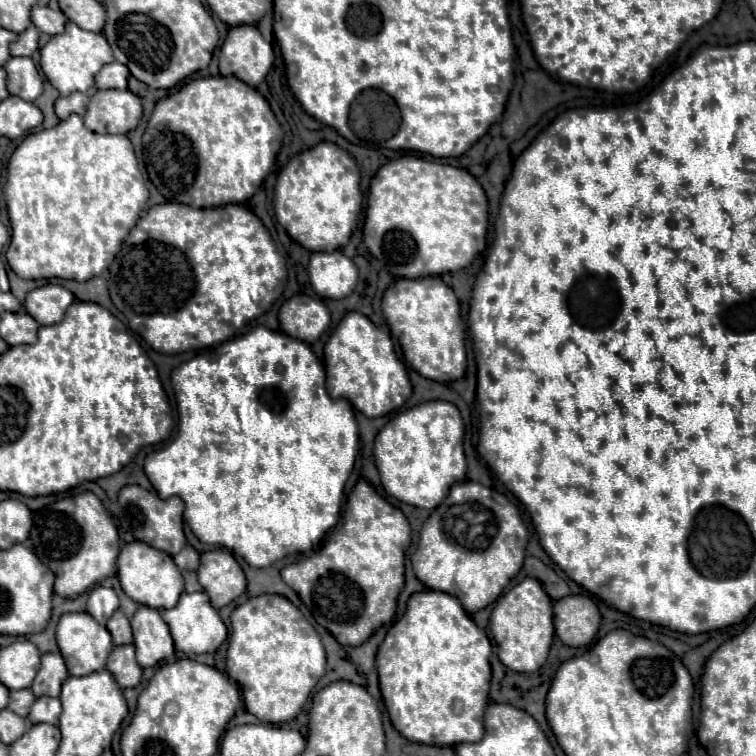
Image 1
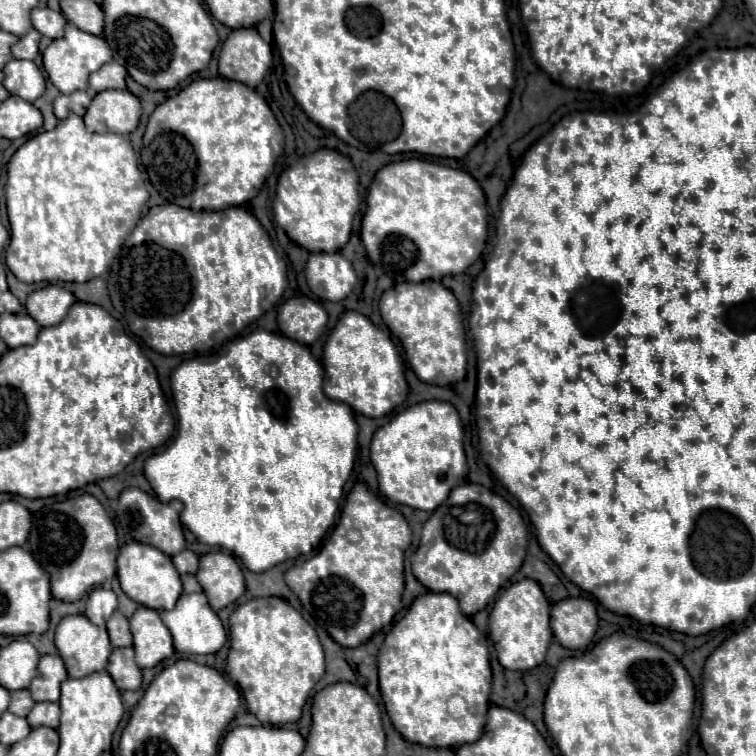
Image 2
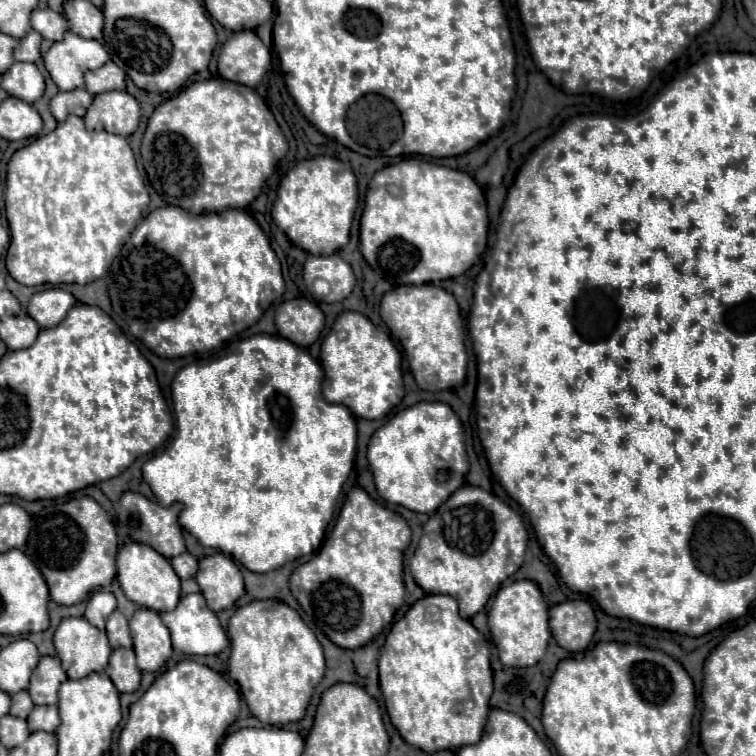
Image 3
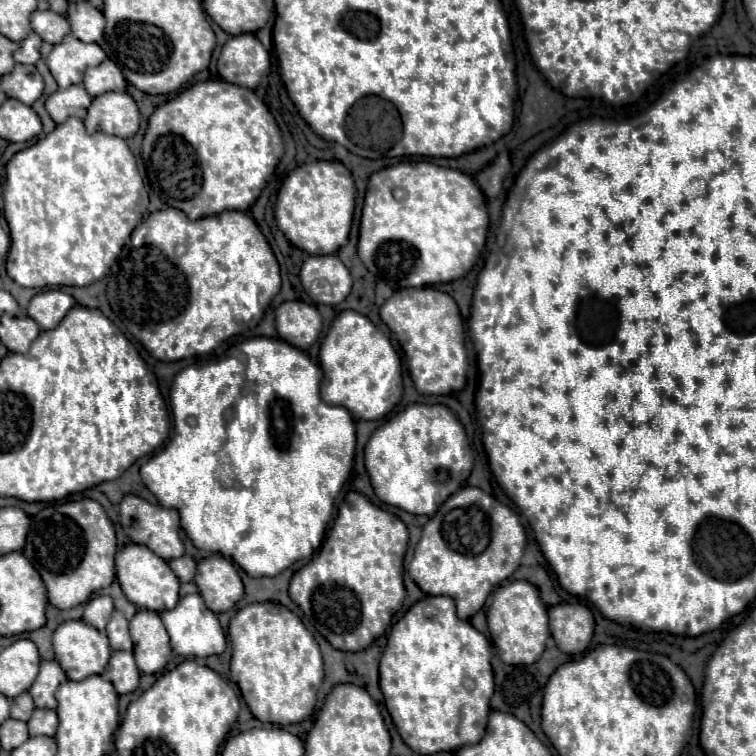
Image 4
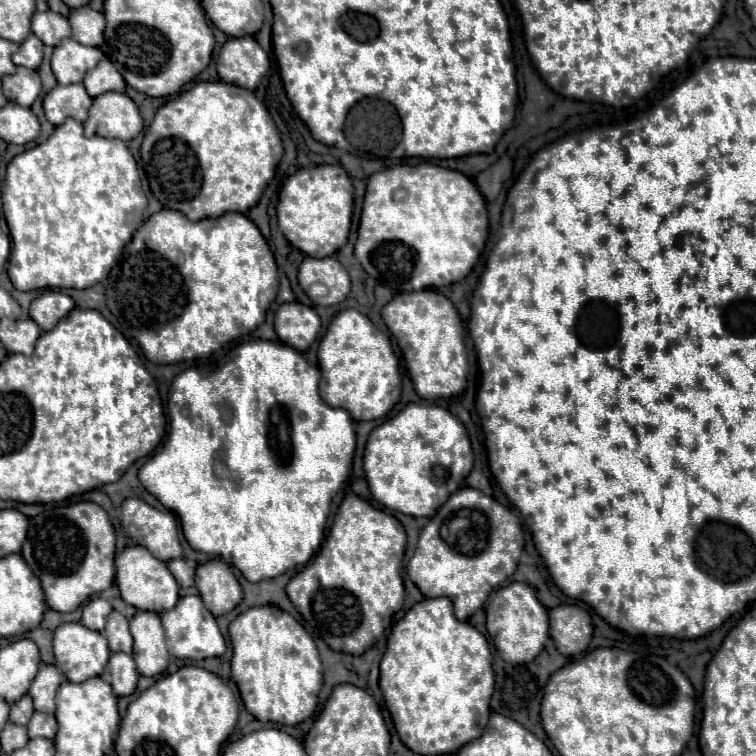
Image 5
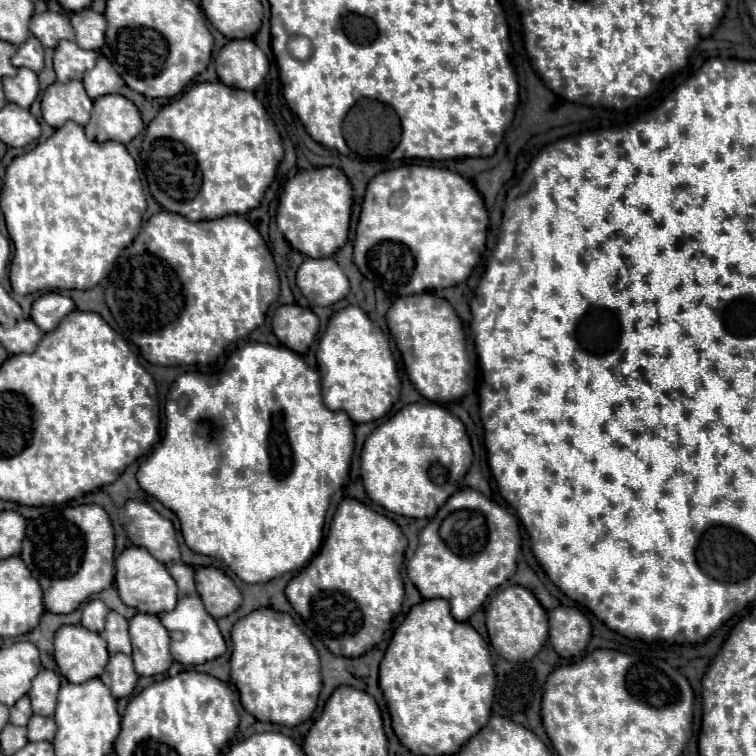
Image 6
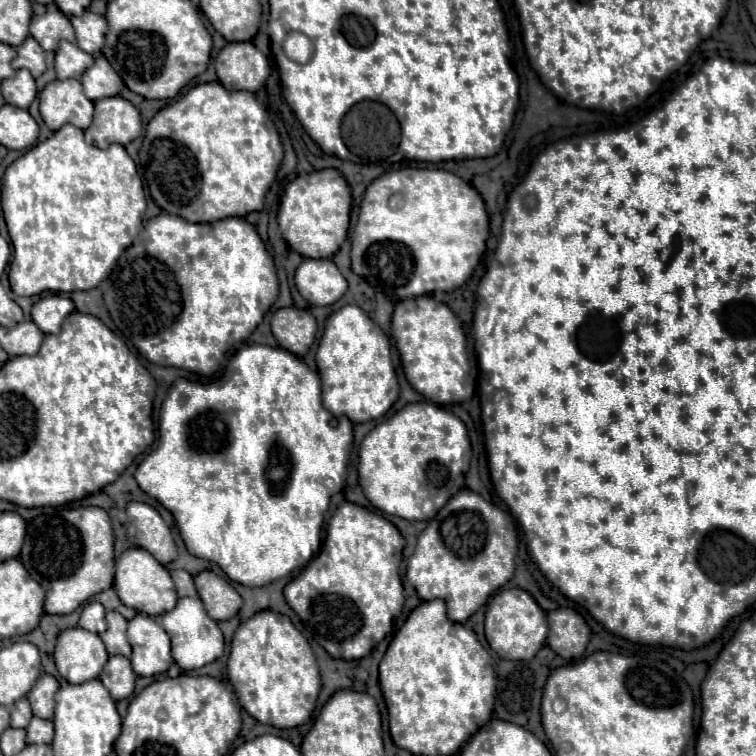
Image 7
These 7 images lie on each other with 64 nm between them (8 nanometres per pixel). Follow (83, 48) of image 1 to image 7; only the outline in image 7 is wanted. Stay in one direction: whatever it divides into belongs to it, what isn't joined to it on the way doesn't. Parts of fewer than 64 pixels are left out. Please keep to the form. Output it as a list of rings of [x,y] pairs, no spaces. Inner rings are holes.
[[[60,42],[56,50],[56,72],[58,80],[68,80],[68,78],[80,78],[84,70],[88,70],[94,64],[94,56],[80,50],[72,42]]]

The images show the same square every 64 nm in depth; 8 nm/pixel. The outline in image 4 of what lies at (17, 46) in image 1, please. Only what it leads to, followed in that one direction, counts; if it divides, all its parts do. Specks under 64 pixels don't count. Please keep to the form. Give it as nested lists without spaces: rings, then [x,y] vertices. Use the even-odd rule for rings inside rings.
[[[30,32],[28,38],[20,42],[20,48],[14,52],[14,60],[20,64],[36,64],[40,60],[40,36],[36,32]]]

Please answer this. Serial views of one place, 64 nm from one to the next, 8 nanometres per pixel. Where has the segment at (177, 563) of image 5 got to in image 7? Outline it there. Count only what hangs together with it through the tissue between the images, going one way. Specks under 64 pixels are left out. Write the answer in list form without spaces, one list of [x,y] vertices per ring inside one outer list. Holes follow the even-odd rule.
[[[174,570],[172,572],[172,580],[176,584],[176,592],[178,592],[180,598],[184,598],[184,596],[198,596],[194,580],[192,580],[192,576],[186,570]]]

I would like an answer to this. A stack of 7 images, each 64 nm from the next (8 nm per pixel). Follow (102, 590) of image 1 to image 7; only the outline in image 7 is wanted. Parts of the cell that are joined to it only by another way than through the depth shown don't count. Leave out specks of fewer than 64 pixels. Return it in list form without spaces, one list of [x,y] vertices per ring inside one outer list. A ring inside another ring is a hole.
[[[88,602],[80,614],[80,622],[78,626],[96,634],[102,634],[106,630],[106,618],[104,618],[106,610],[100,602]]]

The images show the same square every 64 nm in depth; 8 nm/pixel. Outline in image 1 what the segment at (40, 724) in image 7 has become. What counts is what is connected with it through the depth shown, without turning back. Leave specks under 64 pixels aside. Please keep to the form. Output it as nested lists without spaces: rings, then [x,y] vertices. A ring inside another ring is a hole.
[[[38,698],[34,702],[34,706],[30,708],[30,714],[28,714],[28,720],[32,724],[40,724],[40,722],[46,722],[46,724],[58,724],[58,718],[60,718],[60,700],[58,698]]]

